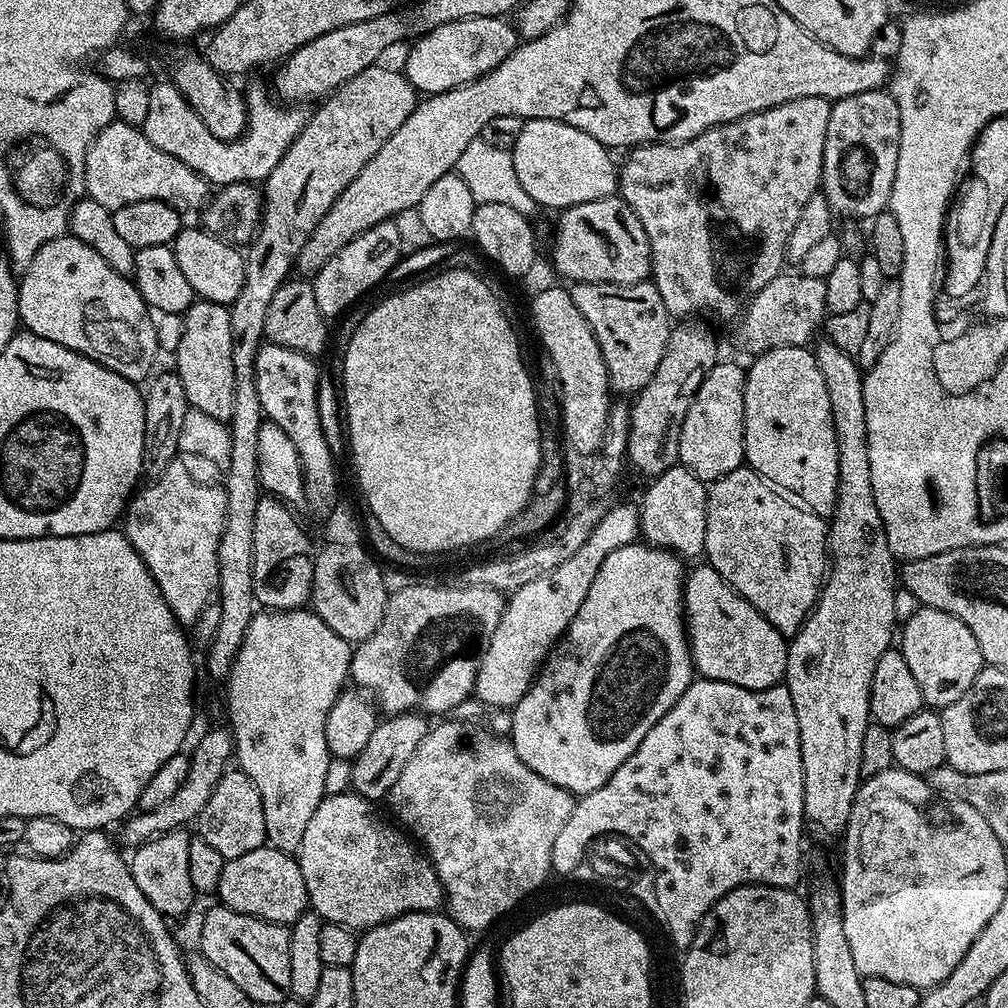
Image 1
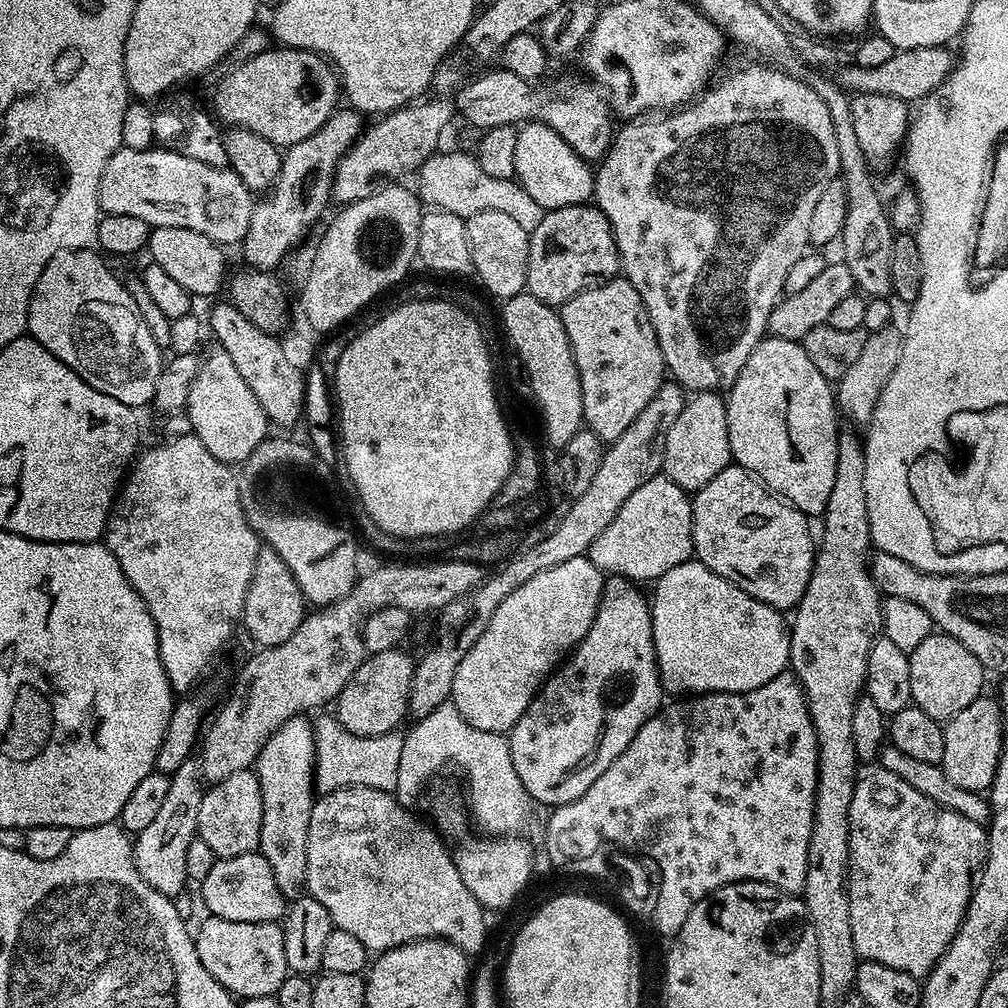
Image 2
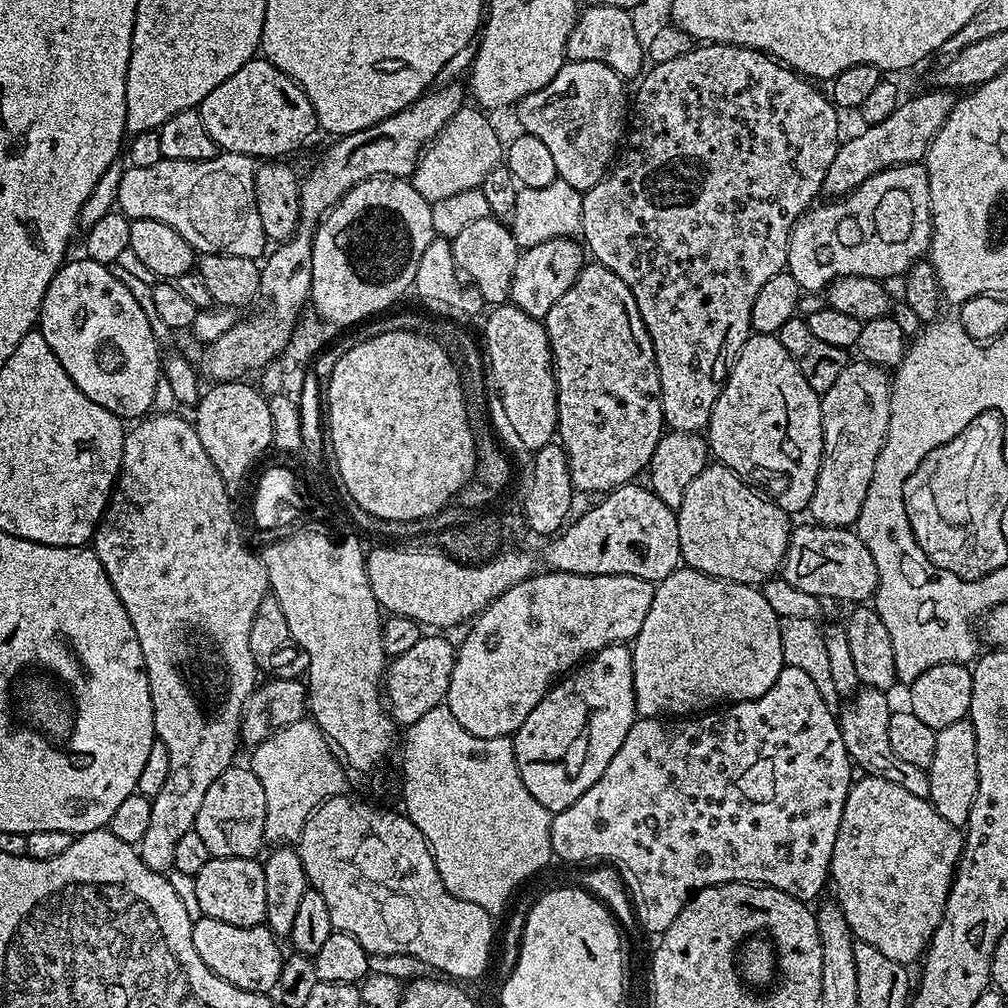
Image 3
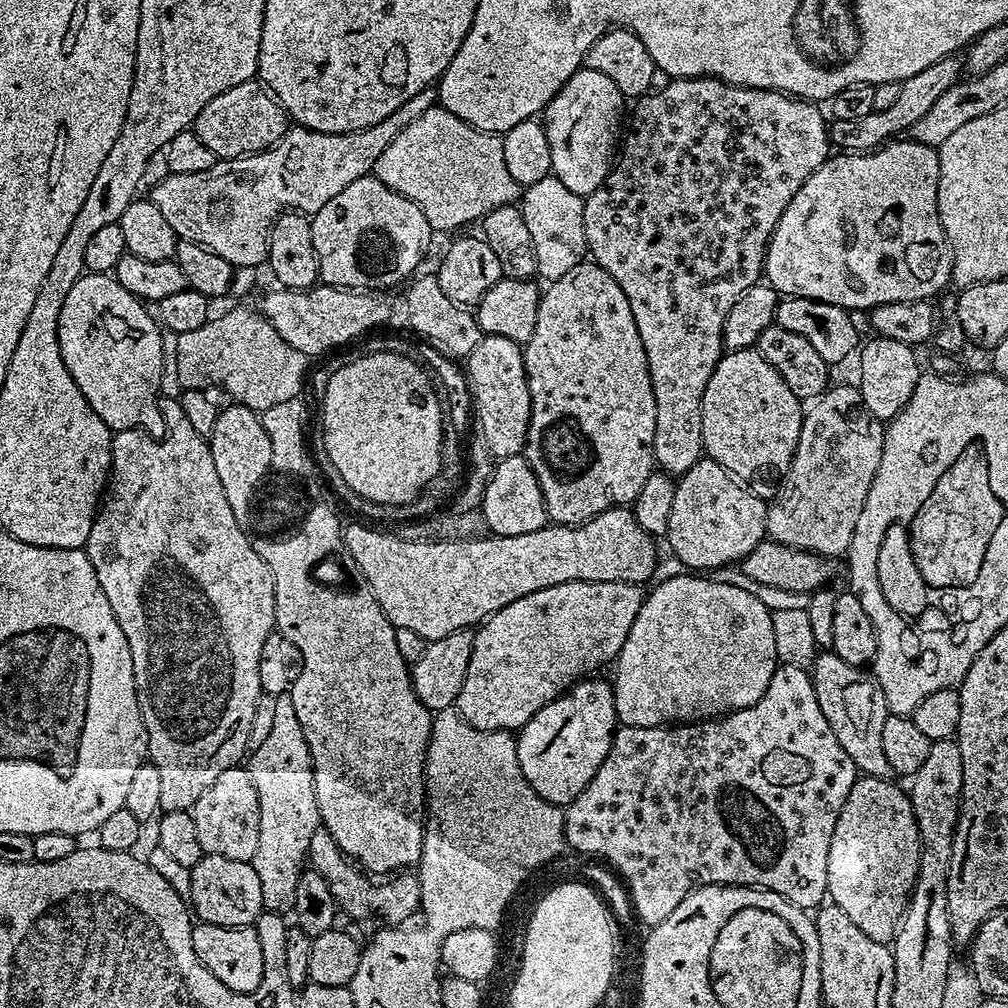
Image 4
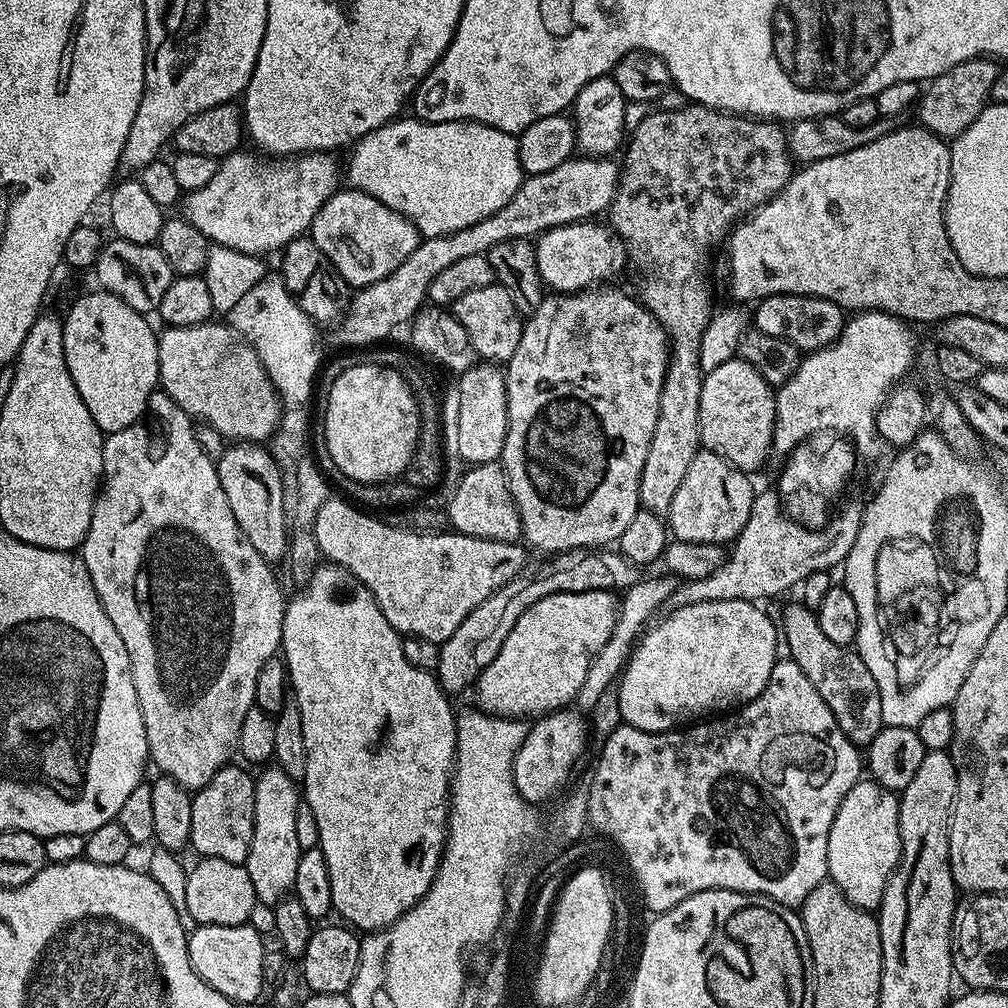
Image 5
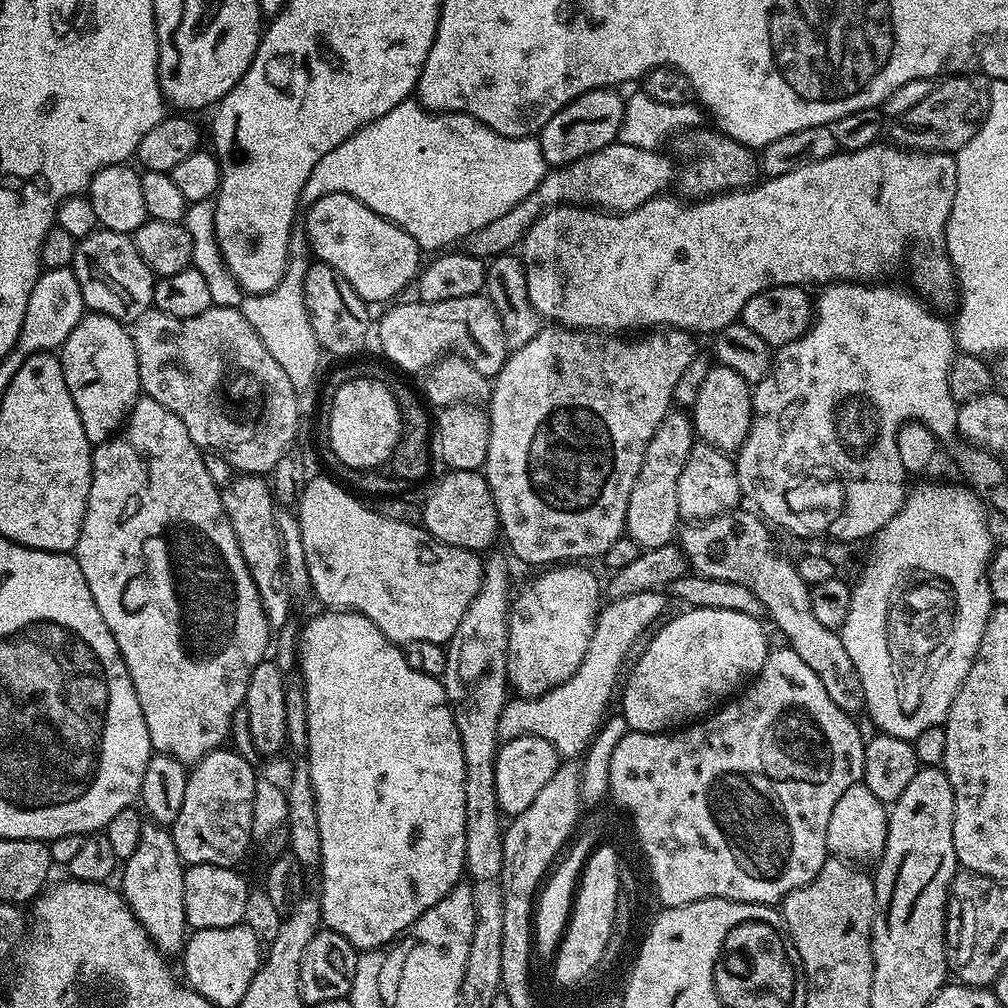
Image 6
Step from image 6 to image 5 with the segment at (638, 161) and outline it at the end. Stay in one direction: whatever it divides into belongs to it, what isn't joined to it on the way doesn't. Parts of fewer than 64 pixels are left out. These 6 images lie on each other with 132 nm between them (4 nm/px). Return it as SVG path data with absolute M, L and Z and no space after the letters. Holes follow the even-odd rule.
M580 154L562 162L562 166L554 166L554 170L546 170L546 174L525 175L514 198L506 202L502 210L490 214L490 218L482 218L482 222L474 222L474 226L466 226L466 230L454 230L449 236L421 239L414 254L410 254L398 270L378 282L367 284L351 297L350 307L335 329L337 342L368 346L364 344L376 344L386 339L395 328L403 324L405 327L425 307L430 282L434 282L446 266L461 258L483 256L498 246L498 242L536 238L540 233L563 224L588 222L599 217L596 216L599 212L607 213L620 185L621 165L617 161L615 164L614 160Z

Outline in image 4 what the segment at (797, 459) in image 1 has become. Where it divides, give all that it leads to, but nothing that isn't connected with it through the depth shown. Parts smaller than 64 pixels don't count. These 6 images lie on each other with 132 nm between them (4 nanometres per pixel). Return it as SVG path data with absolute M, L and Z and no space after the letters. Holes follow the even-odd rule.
M755 347L737 348L735 350L725 351L704 391L704 401L702 402L702 442L704 443L704 452L706 453L707 459L718 462L730 475L735 476L737 480L743 482L745 485L751 486L753 489L760 490L760 487L767 482L768 476L775 474L776 468L784 470L791 464L794 454L796 453L798 440L802 434L804 414L805 409L802 407L800 397L794 394L794 390L790 390L790 386L786 386L782 374L780 374L776 367Z

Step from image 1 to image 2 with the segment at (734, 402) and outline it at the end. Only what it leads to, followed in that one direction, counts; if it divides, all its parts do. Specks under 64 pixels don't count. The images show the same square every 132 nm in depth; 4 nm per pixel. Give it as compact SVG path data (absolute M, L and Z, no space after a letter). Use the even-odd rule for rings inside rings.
M719 391L689 395L684 401L682 414L678 414L664 441L663 475L682 486L684 492L695 494L702 486L706 486L706 482L710 482L710 478L733 463L725 397Z

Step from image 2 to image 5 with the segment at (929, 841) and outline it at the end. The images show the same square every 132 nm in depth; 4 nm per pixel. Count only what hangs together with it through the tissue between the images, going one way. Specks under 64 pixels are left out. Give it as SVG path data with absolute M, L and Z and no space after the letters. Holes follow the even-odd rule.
M861 778L855 786L848 791L846 798L838 806L838 814L830 826L830 838L826 846L826 858L828 859L828 879L846 894L850 902L859 908L869 910L879 909L884 891L888 885L888 879L892 877L892 871L900 861L900 827L898 826L898 814L900 813L899 795L883 788L871 778Z

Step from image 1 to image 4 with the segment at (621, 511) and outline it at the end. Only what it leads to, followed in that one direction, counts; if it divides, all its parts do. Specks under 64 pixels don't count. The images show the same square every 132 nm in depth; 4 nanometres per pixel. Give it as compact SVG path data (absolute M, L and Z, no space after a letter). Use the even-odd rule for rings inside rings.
M575 580L574 582L562 582L558 586L550 586L538 590L534 594L526 594L498 610L487 620L483 621L475 629L472 638L472 653L470 654L470 666L466 666L466 682L462 682L462 690L455 702L455 709L470 726L487 732L512 732L524 727L542 706L546 706L552 700L557 700L563 692L568 691L573 684L581 678L587 677L595 668L603 664L611 665L616 655L622 650L626 638L630 634L630 626L634 626L634 618L638 618L638 610L644 605L645 593L639 584L623 584L622 582L590 582L589 580Z

